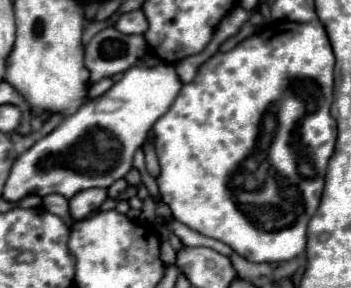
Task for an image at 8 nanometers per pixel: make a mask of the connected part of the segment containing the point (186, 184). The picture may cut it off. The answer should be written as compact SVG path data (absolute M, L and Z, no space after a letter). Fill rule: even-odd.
M319 20L275 22L265 31L239 42L233 50L217 52L203 62L195 78L183 84L171 110L153 124L155 152L161 168L157 186L173 218L203 236L221 240L249 262L283 262L301 254L307 244L307 222L319 208L327 162L335 148L335 118L329 112L333 66L335 56ZM299 122L301 142L309 148L309 176L299 172L299 160L295 150L291 150L291 132L299 130ZM257 168L263 168L263 186L249 188L257 180Z

